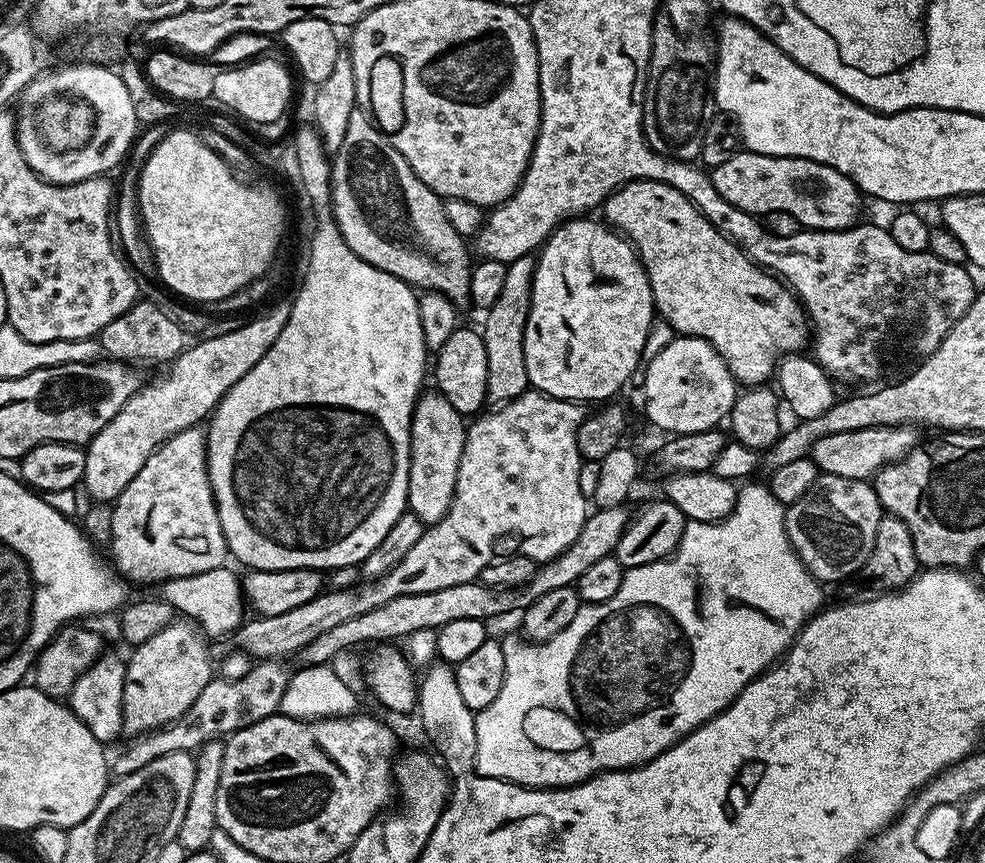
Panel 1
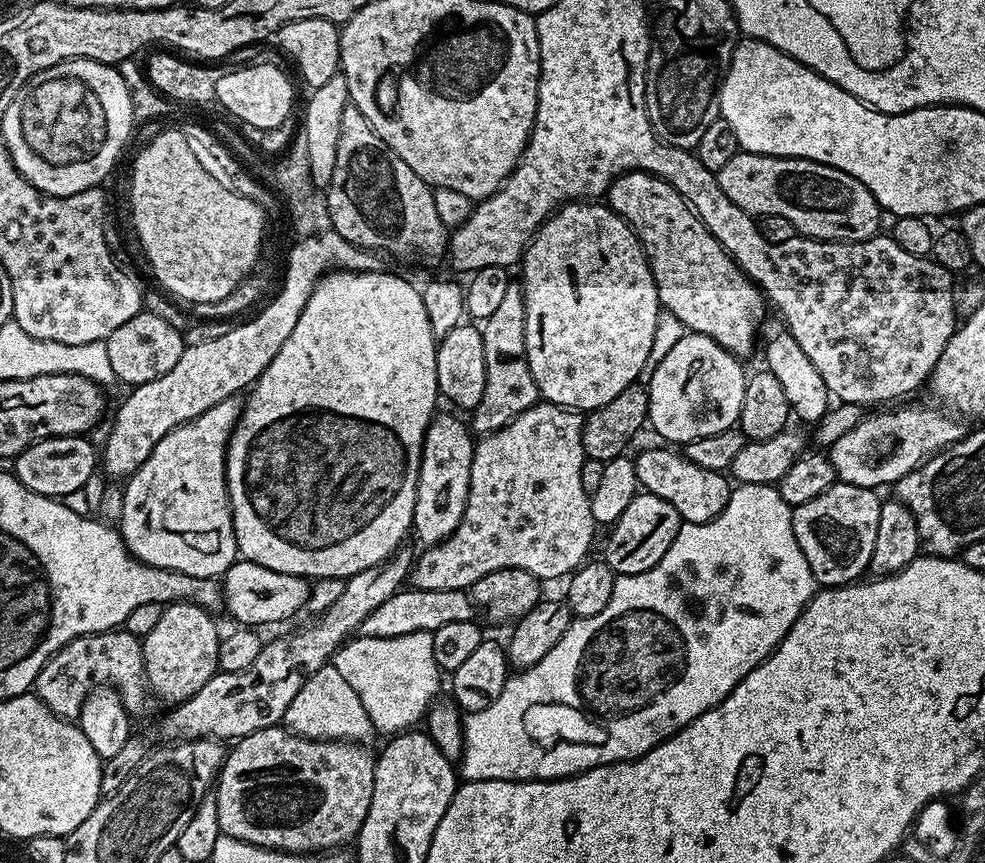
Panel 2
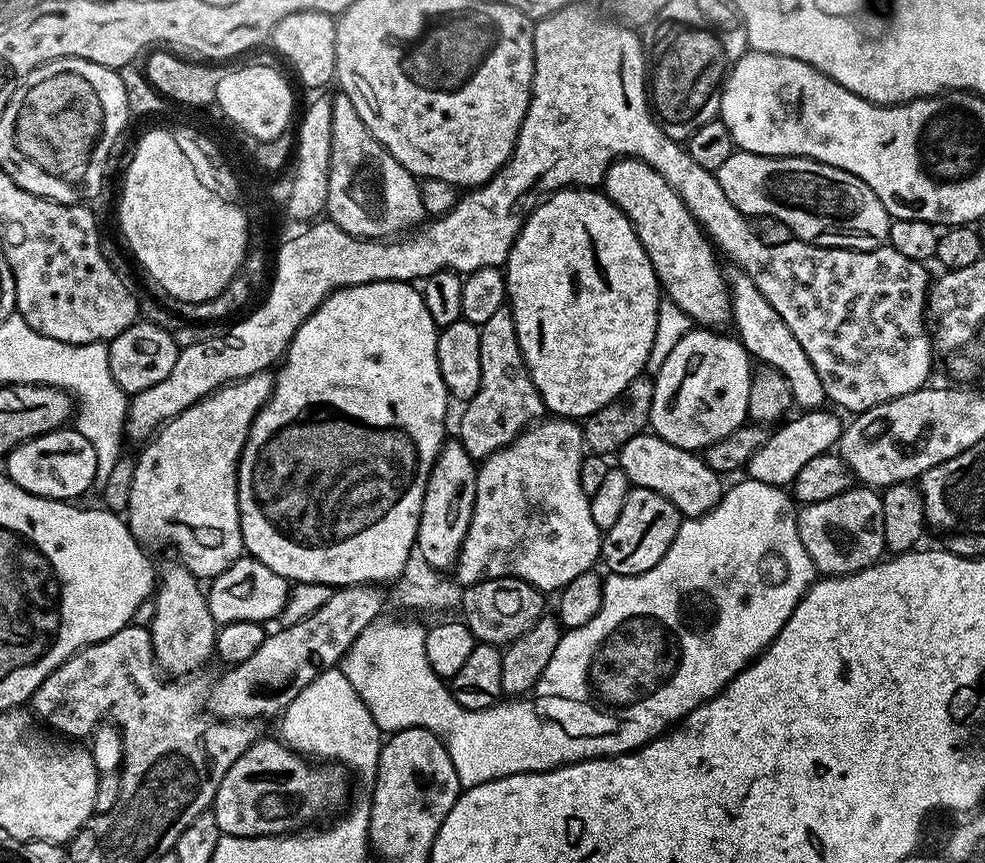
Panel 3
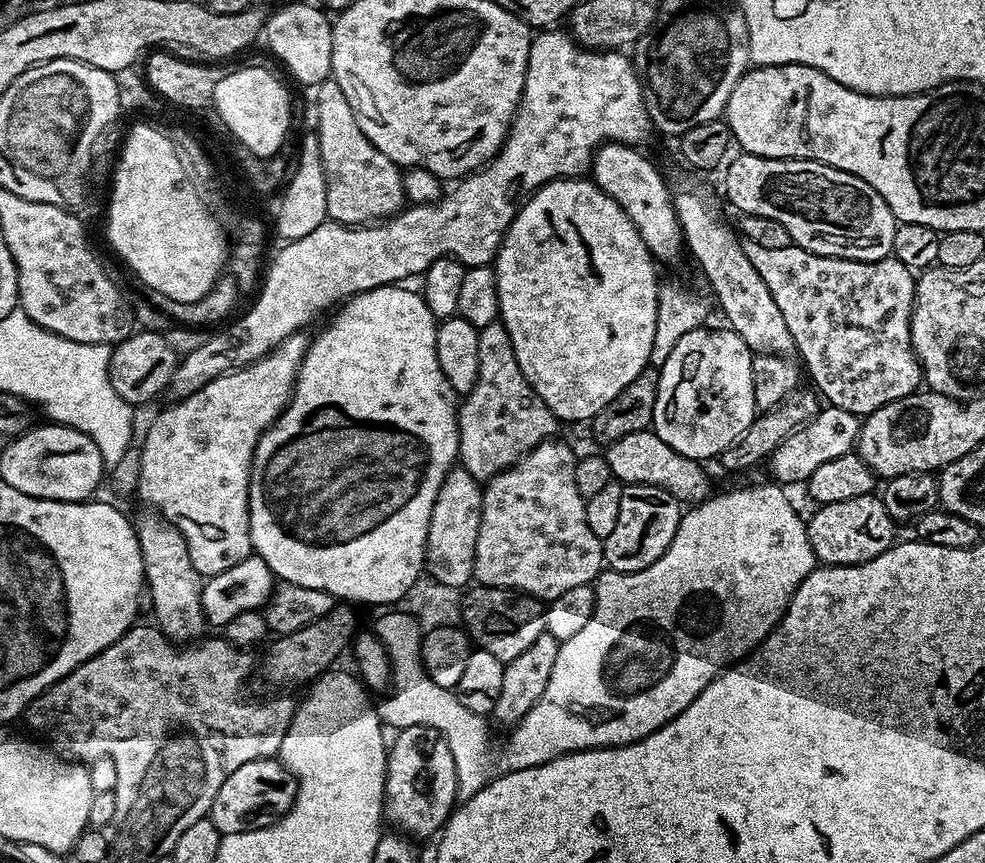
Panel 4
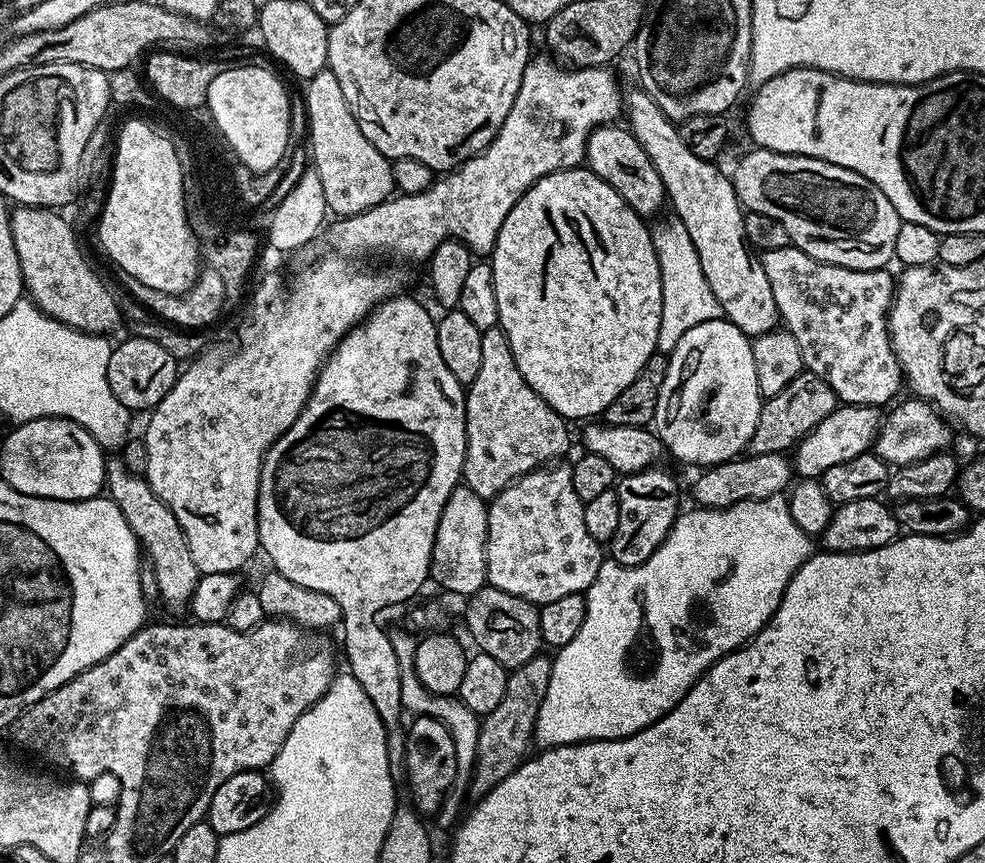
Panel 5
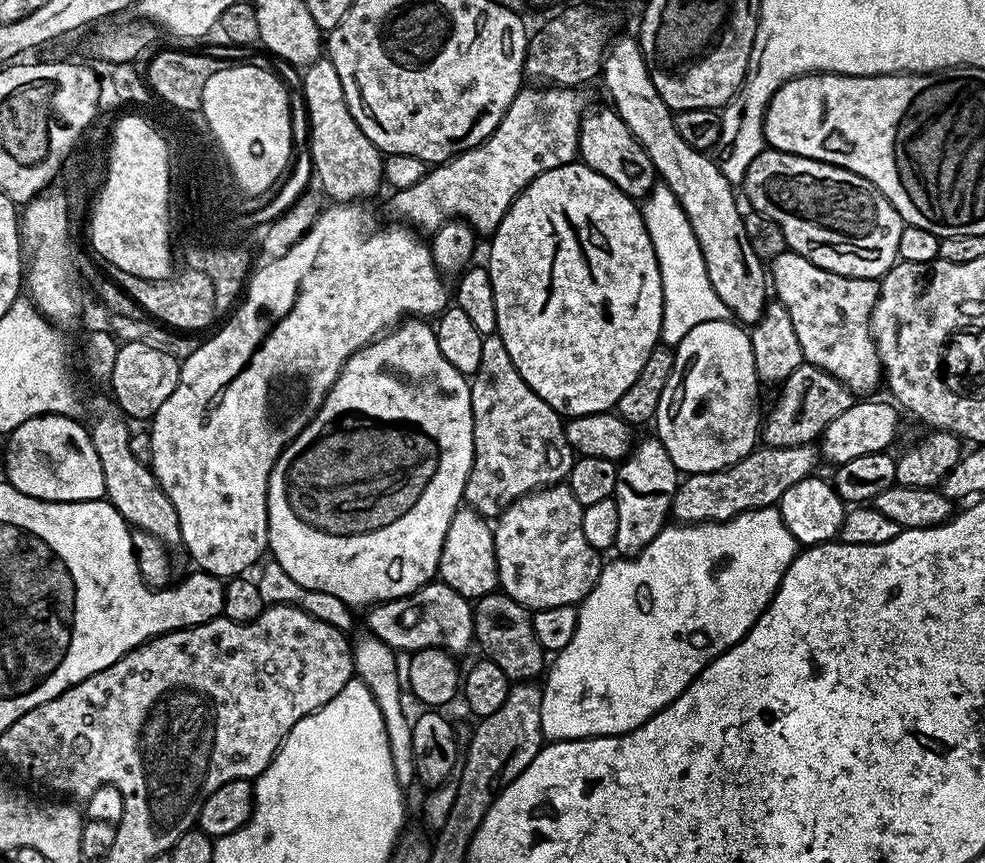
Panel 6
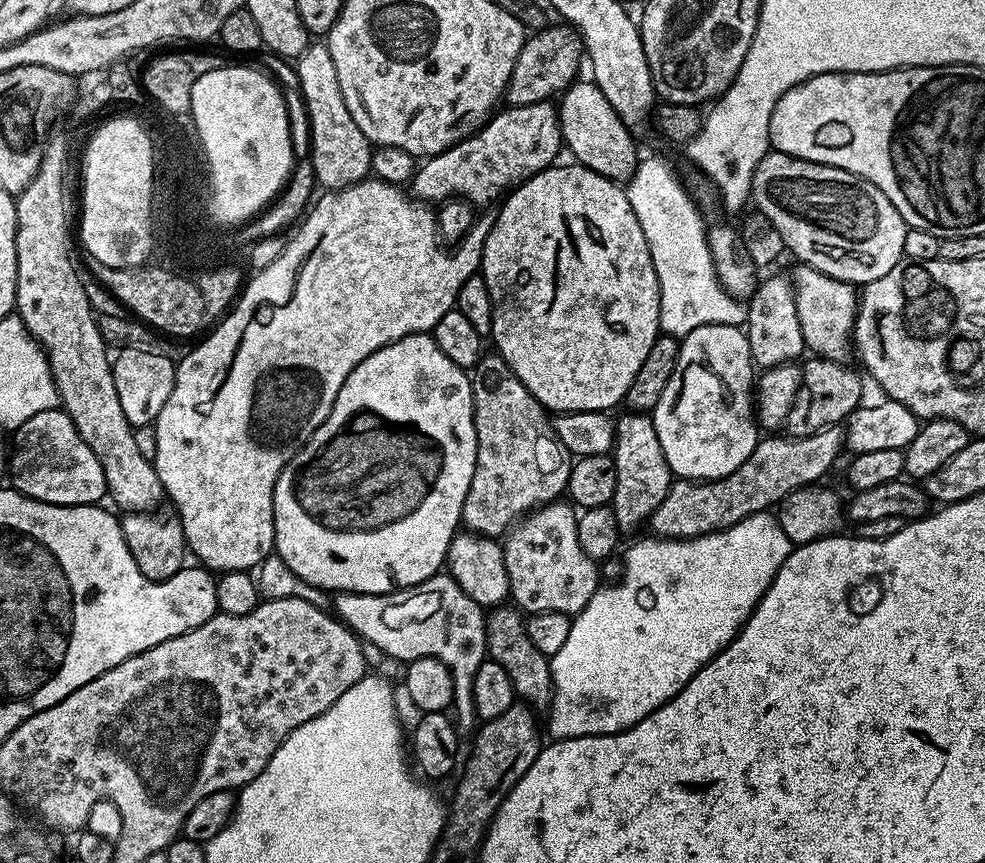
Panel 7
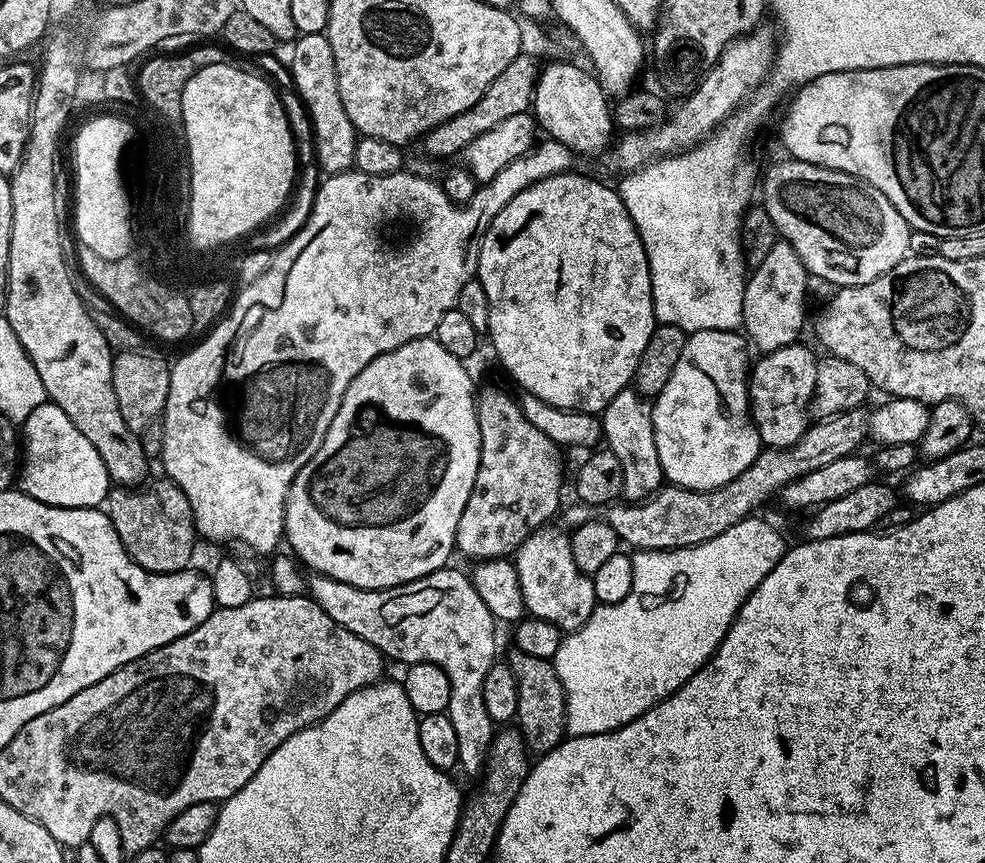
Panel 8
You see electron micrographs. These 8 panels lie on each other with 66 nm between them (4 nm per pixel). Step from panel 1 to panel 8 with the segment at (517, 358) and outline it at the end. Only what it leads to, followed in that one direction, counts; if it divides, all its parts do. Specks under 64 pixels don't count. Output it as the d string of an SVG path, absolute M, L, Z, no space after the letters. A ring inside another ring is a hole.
M483 388L478 392L476 417L480 431L480 465L474 482L474 490L470 490L470 498L466 498L466 510L462 510L462 518L458 518L455 551L469 556L469 561L499 560L508 558L530 533L543 528L549 523L552 515L559 513L560 487L564 484L564 462L560 458L561 445L554 443L520 408L520 400L512 397L504 388Z

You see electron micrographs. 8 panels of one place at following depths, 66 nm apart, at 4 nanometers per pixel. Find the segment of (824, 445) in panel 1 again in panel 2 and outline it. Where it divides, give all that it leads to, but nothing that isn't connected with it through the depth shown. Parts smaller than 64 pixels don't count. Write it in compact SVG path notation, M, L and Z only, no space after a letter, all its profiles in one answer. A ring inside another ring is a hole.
M928 404L896 407L900 406L873 411L876 412L873 416L865 415L854 430L846 430L846 434L842 434L842 438L827 449L827 458L834 466L839 483L873 490L880 490L883 484L895 485L897 480L913 472L931 456L949 444L957 444L966 435L965 421L949 414L943 407L931 408Z

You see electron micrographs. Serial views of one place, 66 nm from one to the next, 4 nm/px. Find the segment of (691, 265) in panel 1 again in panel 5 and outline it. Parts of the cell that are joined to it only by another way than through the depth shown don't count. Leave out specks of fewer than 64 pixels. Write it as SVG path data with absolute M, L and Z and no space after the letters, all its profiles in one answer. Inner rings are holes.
M615 123L603 124L592 131L586 153L587 167L592 169L595 176L605 180L638 215L645 218L655 217L657 215L655 212L666 204L662 178L658 178L658 170L654 170L654 162L650 162L646 150L642 150L642 146L629 129L624 126L616 127L620 126Z

